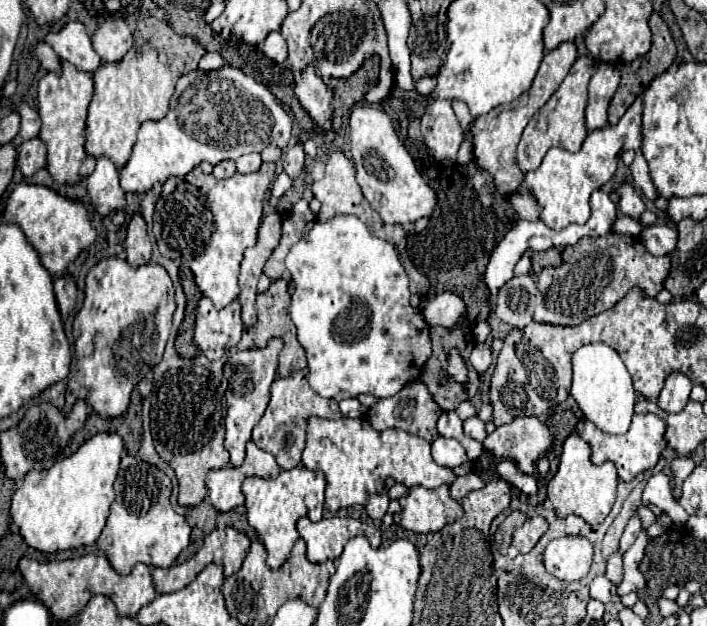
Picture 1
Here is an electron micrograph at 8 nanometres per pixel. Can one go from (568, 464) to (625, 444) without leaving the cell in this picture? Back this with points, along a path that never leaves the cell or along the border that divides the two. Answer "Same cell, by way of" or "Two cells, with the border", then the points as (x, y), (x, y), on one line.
Two cells, with the border (576, 432), (591, 448), (591, 463), (602, 465), (604, 462), (613, 462), (620, 480)

